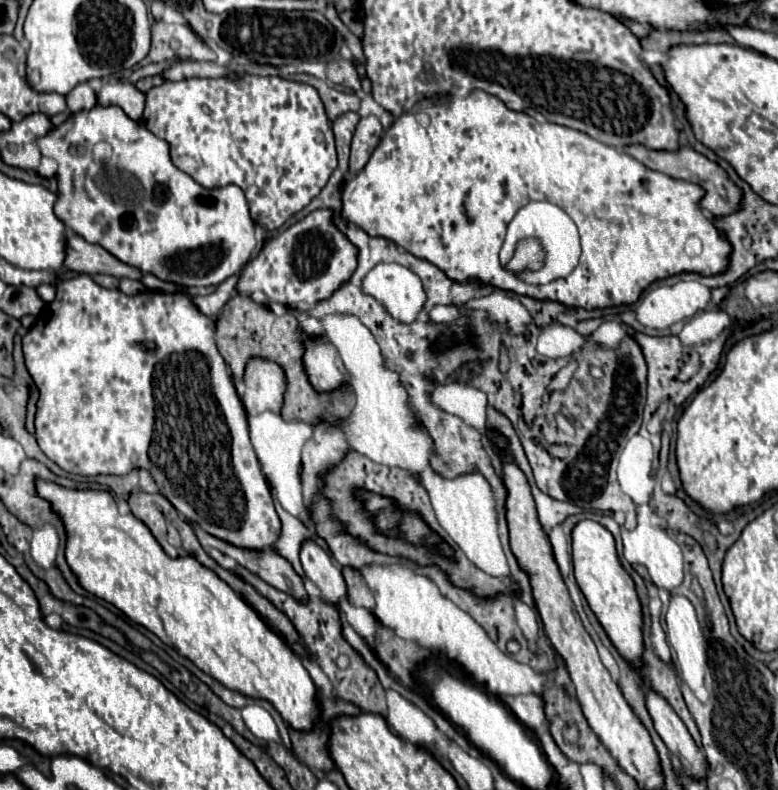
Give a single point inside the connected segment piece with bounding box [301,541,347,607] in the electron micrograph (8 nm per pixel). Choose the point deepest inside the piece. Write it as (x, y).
(319, 569)

